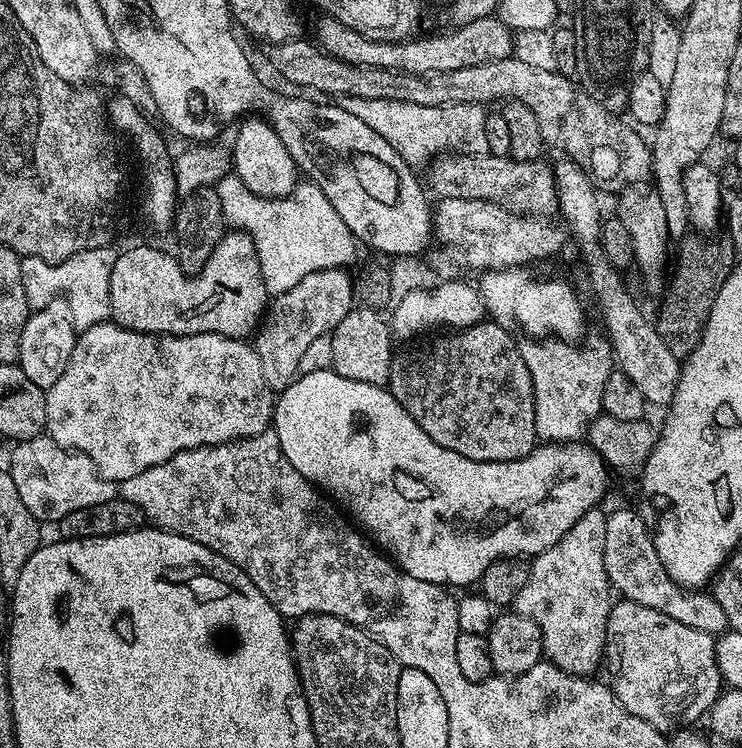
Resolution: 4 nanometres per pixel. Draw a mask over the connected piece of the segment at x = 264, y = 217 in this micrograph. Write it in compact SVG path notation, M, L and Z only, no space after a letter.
M229 174L217 181L214 187L218 194L218 202L222 206L225 225L250 234L256 247L262 278L269 297L281 296L286 290L298 286L298 282L302 282L302 278L306 278L311 272L327 268L344 268L356 256L356 248L358 249L356 237L352 235L346 222L342 222L330 198L326 198L326 194L314 183L297 183L292 192L285 196L256 196L235 174Z

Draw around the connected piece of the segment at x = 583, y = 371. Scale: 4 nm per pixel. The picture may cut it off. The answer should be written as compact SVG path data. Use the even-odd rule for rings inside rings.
M544 338L539 342L526 342L519 345L522 358L526 362L526 370L530 370L532 389L534 390L534 426L537 437L541 441L553 444L570 444L580 442L588 435L588 428L593 420L601 415L602 390L606 390L606 382L614 371L614 357L607 347L576 348L575 343L559 338Z

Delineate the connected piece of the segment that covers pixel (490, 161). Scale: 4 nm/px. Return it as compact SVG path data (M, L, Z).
M491 151L483 152L477 156L461 156L459 154L441 154L431 161L430 167L432 167L432 173L428 176L427 187L431 189L433 193L437 192L437 197L449 200L450 198L466 198L467 200L485 200L491 204L497 204L506 209L507 212L518 212L521 214L527 214L530 216L542 216L545 218L551 217L553 213L557 211L558 203L556 201L556 173L551 167L548 168L544 165L545 161L543 159L538 159L534 161L530 160L513 160L511 156L494 156Z

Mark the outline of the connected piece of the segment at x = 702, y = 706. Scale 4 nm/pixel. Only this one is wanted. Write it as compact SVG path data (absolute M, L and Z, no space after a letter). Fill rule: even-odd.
M620 598L613 603L612 609L608 611L608 644L611 647L616 647L616 656L620 659L620 665L616 668L614 691L618 702L624 707L624 711L628 715L642 718L650 726L661 730L679 730L685 726L695 725L695 720L703 712L705 715L716 705L716 699L722 691L722 677L720 675L720 667L716 661L716 640L710 634L706 634L702 630L694 630L694 626L682 626L682 622L674 622L674 618L666 618L666 614L662 614L658 610L650 610L650 606L638 606L638 602L630 602Z

